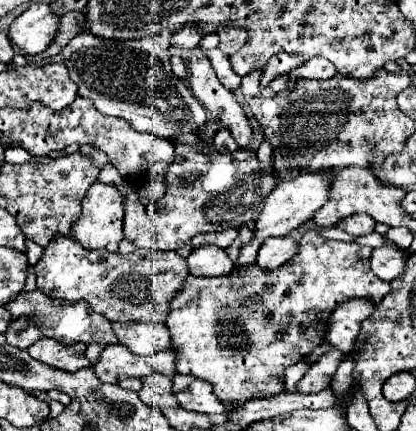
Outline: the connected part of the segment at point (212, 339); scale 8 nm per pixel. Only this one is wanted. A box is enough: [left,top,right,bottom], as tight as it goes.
[166,229,390,403]

